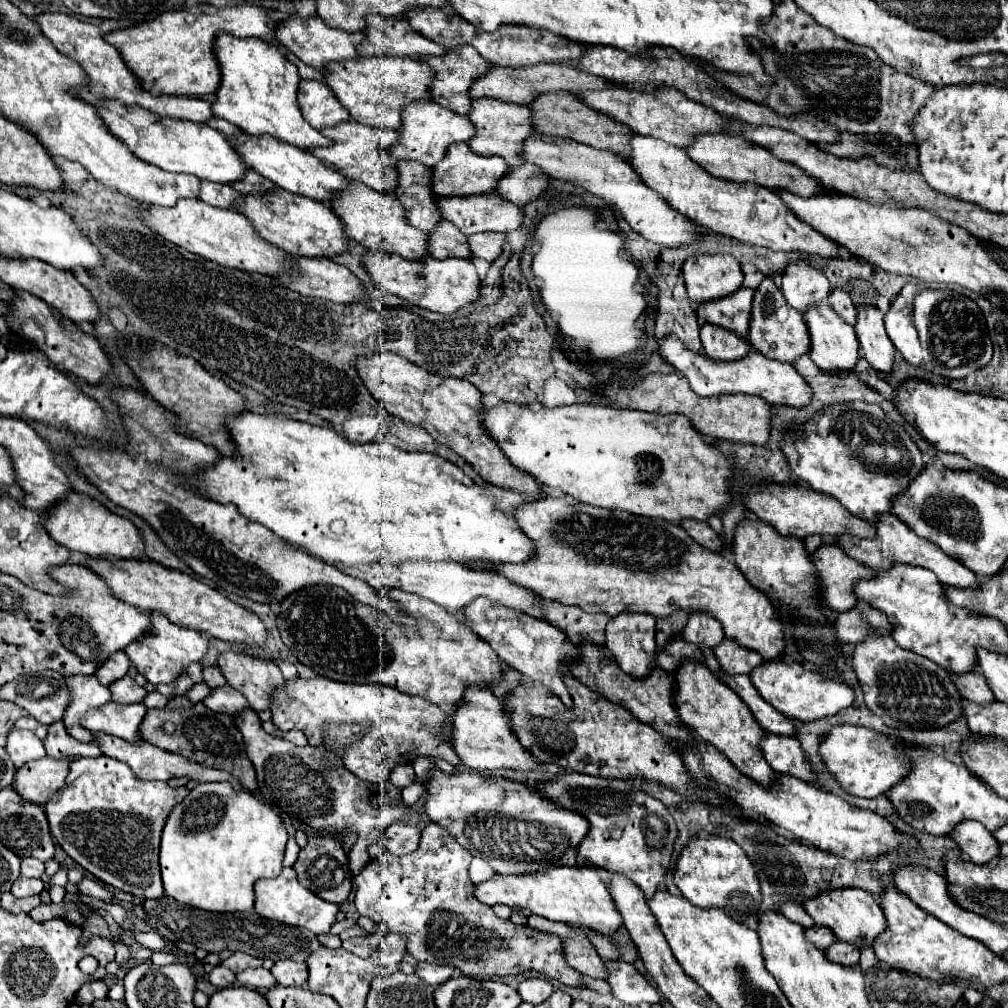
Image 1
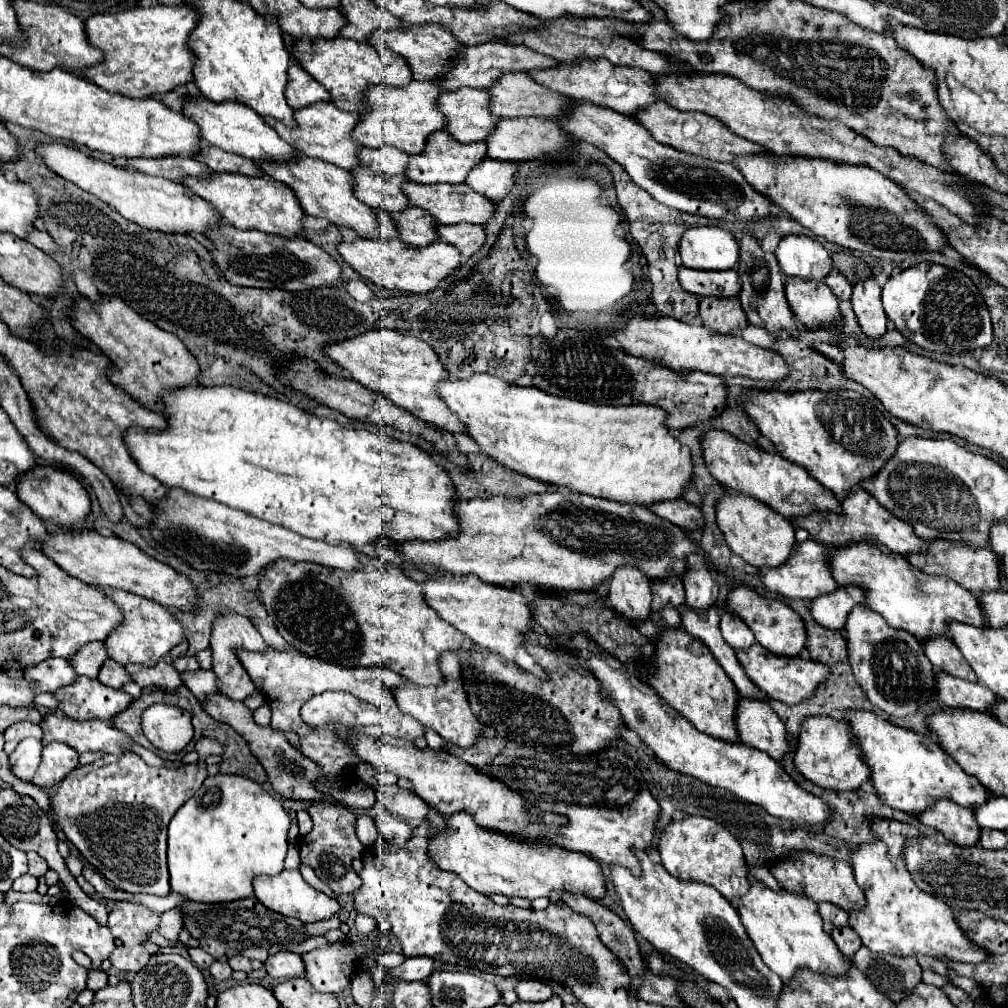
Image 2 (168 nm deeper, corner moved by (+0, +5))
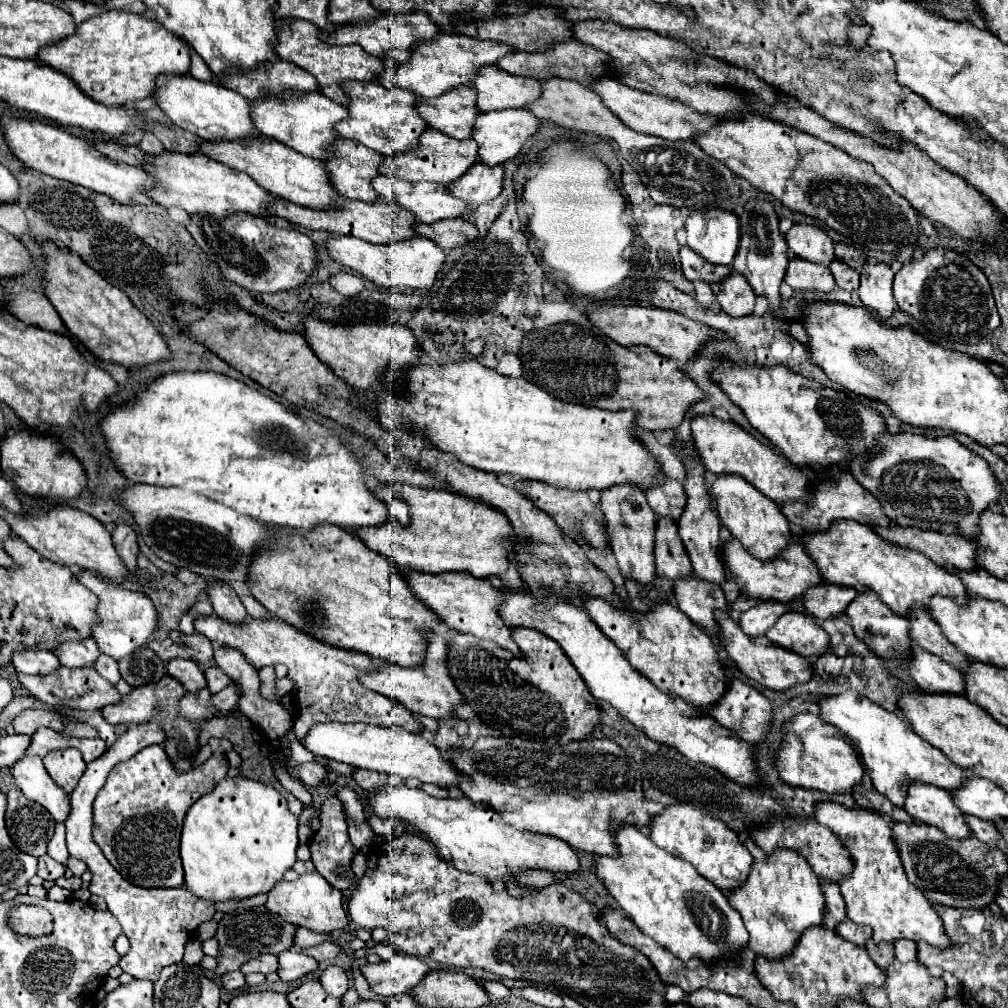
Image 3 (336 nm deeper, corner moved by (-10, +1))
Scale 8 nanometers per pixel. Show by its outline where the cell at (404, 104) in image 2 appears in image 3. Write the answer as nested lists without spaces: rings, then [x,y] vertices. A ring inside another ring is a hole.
[[[346,82],[344,90],[350,96],[350,116],[336,124],[336,132],[342,138],[356,140],[384,156],[412,152],[418,148],[418,140],[428,130],[428,124],[424,118],[420,118],[420,114],[416,114],[414,106],[420,102],[420,98],[414,96],[412,90],[404,90],[394,84],[384,88],[380,82]]]

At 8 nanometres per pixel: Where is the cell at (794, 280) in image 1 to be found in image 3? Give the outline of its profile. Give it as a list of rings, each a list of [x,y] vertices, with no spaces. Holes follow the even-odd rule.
[[[794,224],[786,234],[786,242],[796,258],[824,266],[830,266],[834,260],[834,242],[818,226]]]

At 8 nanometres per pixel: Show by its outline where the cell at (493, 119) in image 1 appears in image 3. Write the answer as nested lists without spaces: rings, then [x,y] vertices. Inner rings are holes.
[[[458,88],[438,98],[420,100],[418,112],[432,128],[456,140],[472,138],[472,128],[480,114],[476,108],[476,88]]]

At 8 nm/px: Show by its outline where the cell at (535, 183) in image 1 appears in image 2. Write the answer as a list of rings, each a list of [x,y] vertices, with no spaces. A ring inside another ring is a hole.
[[[484,158],[470,170],[466,184],[474,192],[484,194],[488,200],[498,202],[504,196],[508,196],[514,184],[514,172],[516,166],[512,162],[498,162],[498,160]]]

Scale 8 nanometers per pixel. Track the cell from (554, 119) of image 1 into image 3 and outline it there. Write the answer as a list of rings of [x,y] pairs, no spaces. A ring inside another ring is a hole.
[[[496,66],[480,68],[474,86],[478,88],[480,112],[504,108],[530,108],[534,100],[542,96],[542,86],[538,80],[512,76]]]

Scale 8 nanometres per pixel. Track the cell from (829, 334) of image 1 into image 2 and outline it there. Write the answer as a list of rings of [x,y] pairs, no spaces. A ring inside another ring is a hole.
[[[790,276],[786,278],[784,290],[790,308],[794,310],[798,322],[804,328],[814,330],[822,324],[828,326],[840,320],[838,298],[822,280],[804,280],[804,278]]]

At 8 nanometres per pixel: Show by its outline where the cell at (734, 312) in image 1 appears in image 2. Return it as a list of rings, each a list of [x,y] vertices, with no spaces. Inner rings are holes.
[[[678,268],[680,286],[696,296],[738,296],[738,274],[736,270],[694,270]]]

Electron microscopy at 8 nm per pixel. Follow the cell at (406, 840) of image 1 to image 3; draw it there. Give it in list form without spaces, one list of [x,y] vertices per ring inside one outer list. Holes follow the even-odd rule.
[[[370,816],[368,822],[370,822],[370,826],[376,834],[382,834],[382,836],[388,836],[388,838],[396,838],[396,836],[402,836],[406,832],[406,824],[402,820]]]

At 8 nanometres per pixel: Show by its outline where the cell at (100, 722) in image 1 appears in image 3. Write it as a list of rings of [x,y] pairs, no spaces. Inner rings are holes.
[[[60,668],[54,674],[48,676],[26,676],[26,674],[18,674],[20,682],[24,684],[24,688],[34,694],[36,698],[40,698],[42,702],[50,704],[50,706],[66,706],[72,710],[102,710],[110,704],[118,704],[122,694],[114,688],[114,684],[110,684],[108,680],[104,680],[96,670],[72,670],[72,668]]]

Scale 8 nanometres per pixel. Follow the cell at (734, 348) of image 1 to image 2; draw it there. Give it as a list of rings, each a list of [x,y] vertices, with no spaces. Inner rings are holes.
[[[706,296],[700,300],[700,318],[704,326],[710,326],[718,332],[732,334],[732,328],[744,328],[748,324],[746,314],[738,298],[714,298]]]

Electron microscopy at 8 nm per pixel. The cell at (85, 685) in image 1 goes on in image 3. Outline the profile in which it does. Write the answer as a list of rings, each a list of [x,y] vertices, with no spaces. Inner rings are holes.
[[[20,650],[14,654],[12,664],[16,672],[38,674],[38,676],[52,674],[62,666],[52,652],[44,652],[44,650]]]

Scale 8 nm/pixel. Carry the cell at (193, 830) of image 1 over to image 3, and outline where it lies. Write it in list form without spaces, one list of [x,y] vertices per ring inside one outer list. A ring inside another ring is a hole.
[[[226,776],[210,794],[196,800],[184,820],[180,856],[184,866],[184,886],[208,902],[226,902],[226,900],[244,900],[256,894],[268,892],[284,872],[290,870],[296,862],[298,848],[298,818],[290,812],[286,798],[276,792],[272,786],[248,780],[242,776]]]

